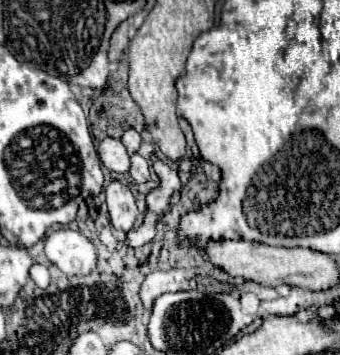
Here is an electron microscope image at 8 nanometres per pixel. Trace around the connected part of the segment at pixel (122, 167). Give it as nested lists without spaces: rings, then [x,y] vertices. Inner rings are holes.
[[[103,139],[97,147],[97,153],[103,161],[103,165],[111,171],[111,173],[127,173],[129,171],[129,153],[125,149],[125,145],[119,139]]]

